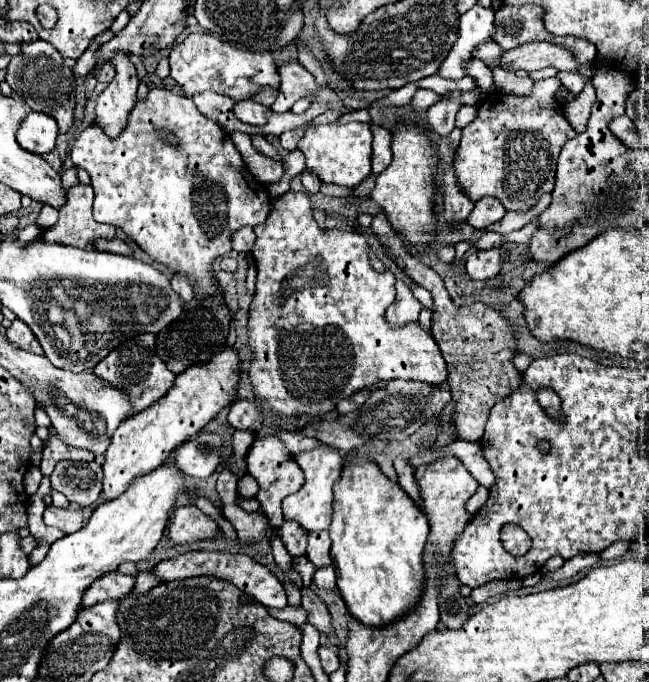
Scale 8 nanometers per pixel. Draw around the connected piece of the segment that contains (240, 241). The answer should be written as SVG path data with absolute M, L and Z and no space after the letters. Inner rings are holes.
M241 227L239 231L233 233L231 241L233 241L233 249L237 253L249 253L253 249L253 243L255 243L255 233L251 227Z

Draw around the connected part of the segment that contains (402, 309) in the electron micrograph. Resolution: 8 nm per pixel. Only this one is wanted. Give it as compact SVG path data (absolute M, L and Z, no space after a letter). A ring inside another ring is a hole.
M397 281L397 299L385 311L385 319L393 327L403 327L403 323L413 323L419 319L421 307L423 305L413 297L411 289L403 281Z

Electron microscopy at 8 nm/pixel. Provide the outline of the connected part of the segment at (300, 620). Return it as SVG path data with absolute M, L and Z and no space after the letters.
M285 607L285 609L267 609L271 611L271 615L275 619L281 619L281 621L289 621L289 623L295 623L297 627L303 625L307 621L307 613L303 607Z

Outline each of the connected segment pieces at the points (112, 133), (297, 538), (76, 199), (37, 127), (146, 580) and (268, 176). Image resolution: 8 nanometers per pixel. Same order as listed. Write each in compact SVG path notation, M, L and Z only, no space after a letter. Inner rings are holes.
M117 53L111 63L115 65L117 75L97 99L95 123L103 129L105 135L117 139L123 133L123 127L127 127L131 109L137 103L139 79L127 55Z
M285 521L281 525L281 541L285 545L285 549L289 551L289 555L305 555L305 547L307 547L307 531L303 527L299 527L297 523Z
M73 185L67 191L67 205L61 209L61 217L55 227L47 229L41 239L57 241L63 245L75 245L81 249L95 249L93 239L115 237L115 227L101 225L93 219L93 189L89 185Z
M29 113L17 131L17 143L35 155L47 155L55 149L57 123L43 113Z
M147 571L147 573L139 573L139 575L137 575L137 585L135 585L133 593L147 593L147 591L151 591L155 585L159 585L159 583L163 583L163 581L159 581L159 579L155 579L153 575L149 575L149 571Z
M231 133L231 141L235 143L237 151L241 153L247 169L261 181L261 183L275 183L283 175L283 163L273 161L257 153L251 145L251 137L245 133Z

